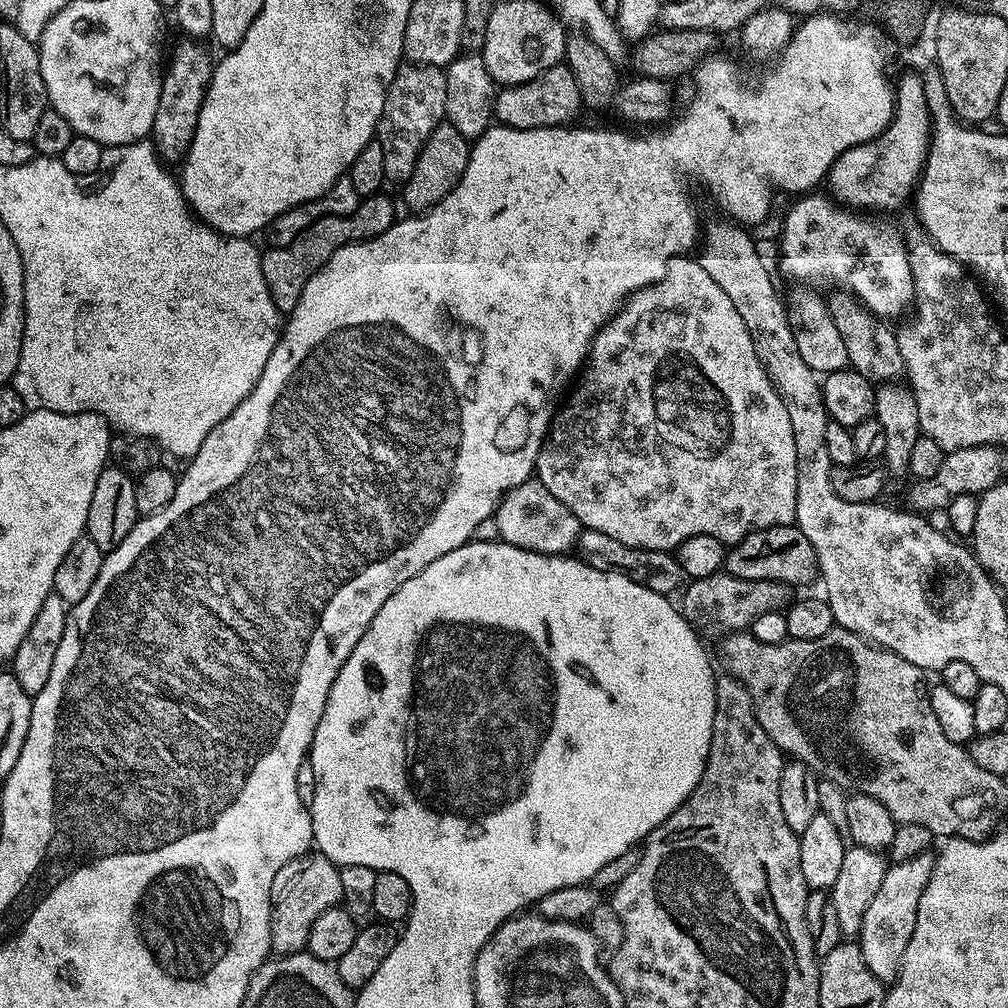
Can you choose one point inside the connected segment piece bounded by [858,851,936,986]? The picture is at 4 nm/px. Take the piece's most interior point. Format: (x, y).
(889, 920)

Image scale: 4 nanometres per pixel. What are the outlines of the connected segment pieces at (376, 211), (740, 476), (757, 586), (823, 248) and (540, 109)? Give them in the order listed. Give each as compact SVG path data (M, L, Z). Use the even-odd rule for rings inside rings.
M384 195L363 197L349 216L324 216L320 220L314 220L306 230L302 230L302 234L298 234L298 238L294 238L294 242L290 242L290 246L269 247L268 253L265 251L261 255L262 276L279 312L287 314L294 310L294 306L298 306L298 298L302 298L306 282L310 282L312 275L326 266L326 262L330 262L332 255L342 246L369 240L390 230L390 226L398 219L398 213L391 198Z
M688 254L673 256L672 261L666 266L666 272L662 274L662 278L658 282L648 284L645 288L640 288L632 293L620 305L616 315L611 316L597 330L595 336L592 337L592 345L588 348L588 359L584 361L582 371L575 381L574 387L567 393L567 396L569 395L568 404L561 403L557 407L552 417L548 434L544 438L544 444L541 446L540 453L536 459L535 479L540 480L542 486L546 486L546 490L550 490L550 494L554 494L554 498L558 498L558 502L562 502L562 506L566 506L566 510L570 510L570 514L574 514L574 518L578 518L584 528L602 530L602 534L610 534L610 538L616 539L617 542L622 542L625 546L641 548L642 550L672 552L679 544L686 542L686 538L694 538L694 534L710 534L710 538L718 538L725 546L731 546L742 538L746 538L746 534L757 532L763 528L772 528L775 524L791 524L796 519L798 454L794 454L794 430L790 426L790 414L786 414L786 406L782 406L782 398L778 398L778 394L774 390L774 386L754 350L754 342L750 338L750 330L746 330L746 322L742 322L738 310L734 310L734 302L730 302L730 298L723 292L722 286L718 286L718 282L714 282L714 278L710 278L710 274L706 274L706 270L702 270L699 259L692 257L691 260L690 257L691 255Z
M723 570L712 576L691 581L683 592L682 608L685 613L697 612L698 615L705 616L706 619L713 620L716 624L721 624L724 630L751 629L754 618L767 612L784 612L794 600L793 585L783 584L777 580L734 578Z
M804 194L784 216L784 229L780 232L780 268L788 276L794 276L798 282L804 282L807 276L825 276L828 280L837 280L845 284L847 291L855 296L859 303L869 308L881 318L896 316L904 306L913 301L912 275L908 262L908 252L901 231L884 220L871 220L868 214L855 214L839 206L827 195Z
M561 62L538 74L533 80L521 84L501 87L496 94L494 116L501 125L509 128L559 128L573 123L576 115L582 112L582 101L578 82L568 68Z

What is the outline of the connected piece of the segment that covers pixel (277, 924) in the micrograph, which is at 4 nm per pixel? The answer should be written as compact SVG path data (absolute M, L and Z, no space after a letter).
M319 854L305 859L303 864L304 868L298 869L284 885L279 885L278 895L272 902L272 952L282 956L305 951L310 926L314 926L318 914L337 907L342 901L342 878L337 865Z

